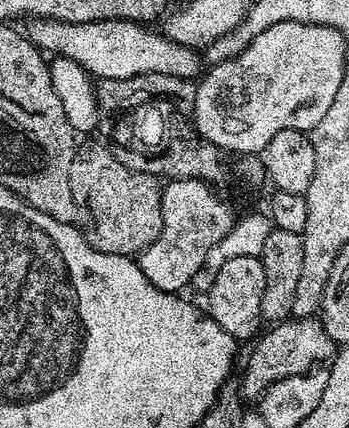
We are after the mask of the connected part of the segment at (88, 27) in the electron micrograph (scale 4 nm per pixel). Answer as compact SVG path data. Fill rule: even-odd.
M38 17L30 20L28 25L27 36L38 49L46 54L66 57L97 79L126 81L132 77L147 77L151 73L193 79L202 72L203 61L198 50L180 45L166 37L164 32L152 33L149 30L152 28L136 21L63 23Z

